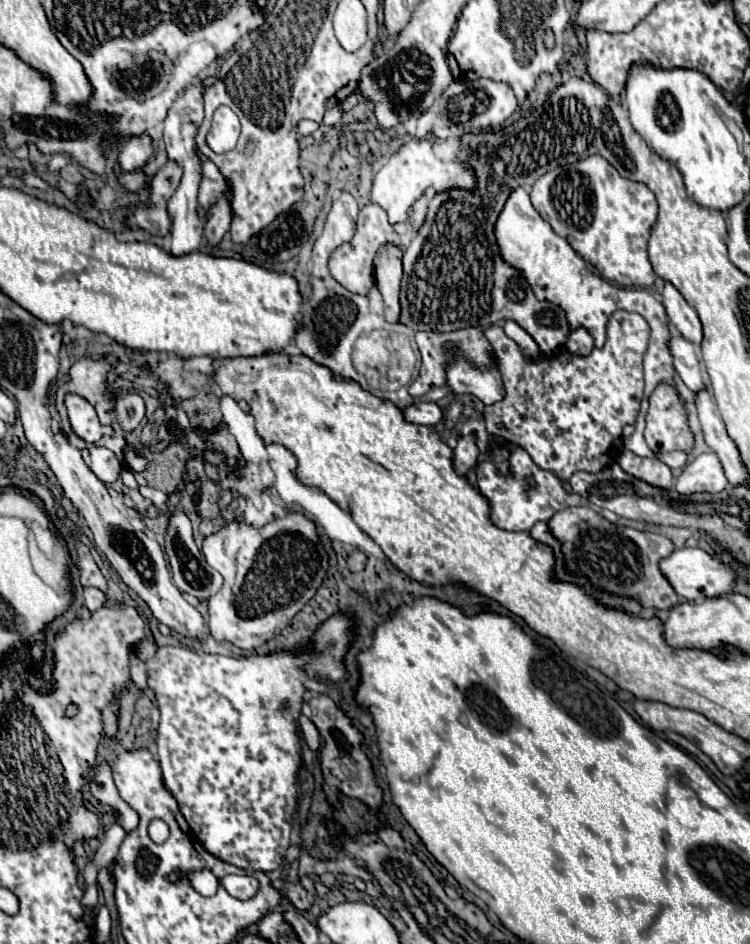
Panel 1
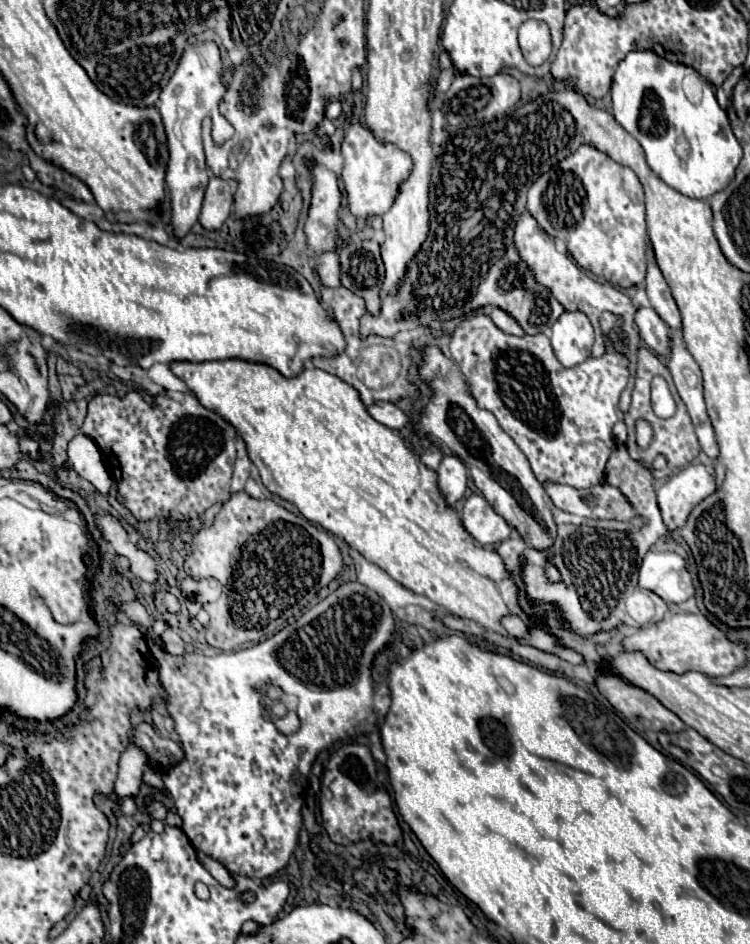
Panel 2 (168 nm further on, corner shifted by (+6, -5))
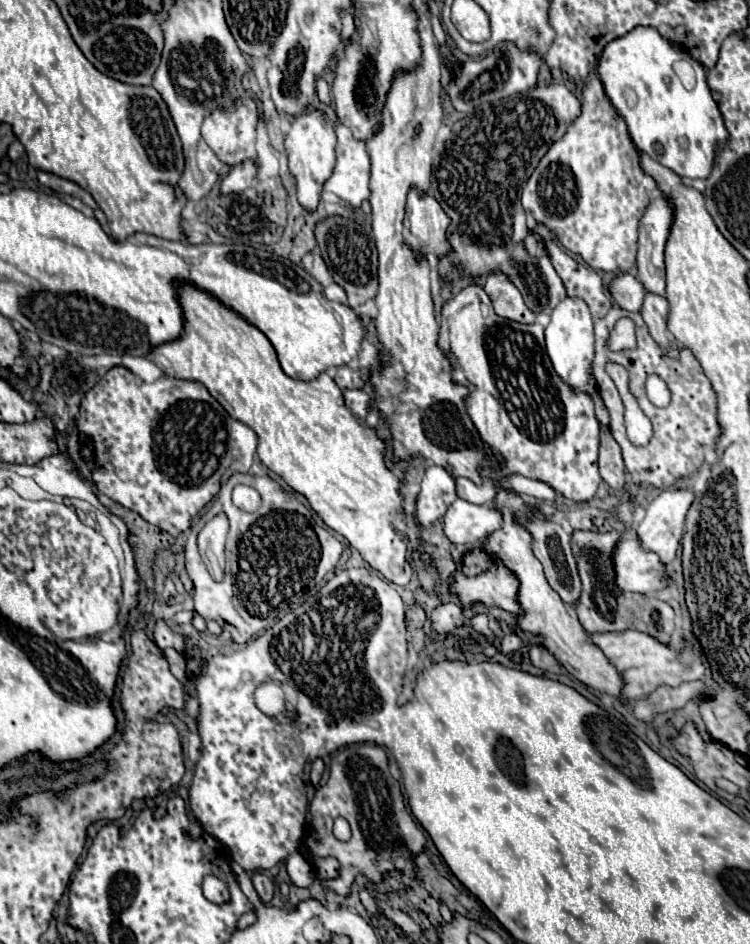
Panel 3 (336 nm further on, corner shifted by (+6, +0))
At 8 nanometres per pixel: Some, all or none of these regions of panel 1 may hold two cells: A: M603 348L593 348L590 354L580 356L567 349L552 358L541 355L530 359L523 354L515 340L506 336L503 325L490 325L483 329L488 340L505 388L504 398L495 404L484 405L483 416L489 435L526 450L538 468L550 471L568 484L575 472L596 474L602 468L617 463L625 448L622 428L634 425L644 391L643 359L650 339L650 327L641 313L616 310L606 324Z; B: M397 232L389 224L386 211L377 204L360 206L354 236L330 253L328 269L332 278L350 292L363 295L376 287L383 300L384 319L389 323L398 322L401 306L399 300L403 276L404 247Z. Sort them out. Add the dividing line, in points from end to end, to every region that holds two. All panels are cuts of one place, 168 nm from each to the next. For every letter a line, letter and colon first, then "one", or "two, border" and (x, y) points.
A: one
B: two, border (401, 246), (386, 242), (373, 255), (372, 275), (375, 286)

